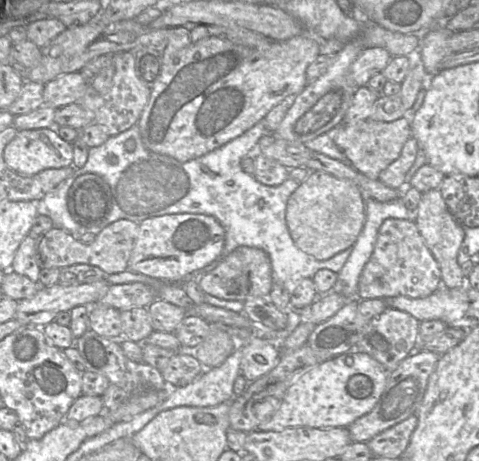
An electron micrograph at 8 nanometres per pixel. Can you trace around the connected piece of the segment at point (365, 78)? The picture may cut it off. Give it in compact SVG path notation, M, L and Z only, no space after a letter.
M384 48L364 49L349 68L351 85L356 88L367 85L371 77L385 69L391 58L392 55Z

